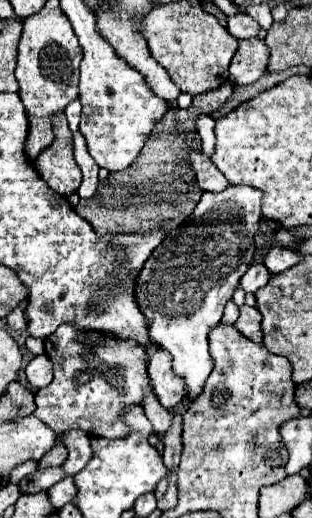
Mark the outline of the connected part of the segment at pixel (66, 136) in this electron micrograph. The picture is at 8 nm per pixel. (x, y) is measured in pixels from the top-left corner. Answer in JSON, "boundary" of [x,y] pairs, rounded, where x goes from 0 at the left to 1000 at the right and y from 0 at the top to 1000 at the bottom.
{"boundary":[[[179,216],[167,224],[167,255],[173,274],[160,286],[141,286],[128,301],[109,309],[109,320],[128,344],[186,375],[224,378],[263,355],[263,332],[231,297],[231,255],[212,236],[205,216]]]}

